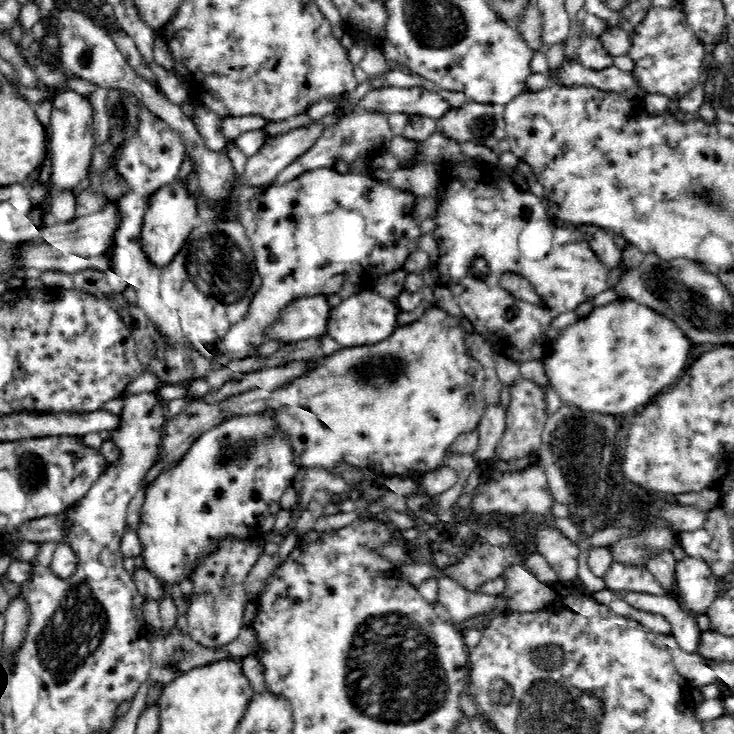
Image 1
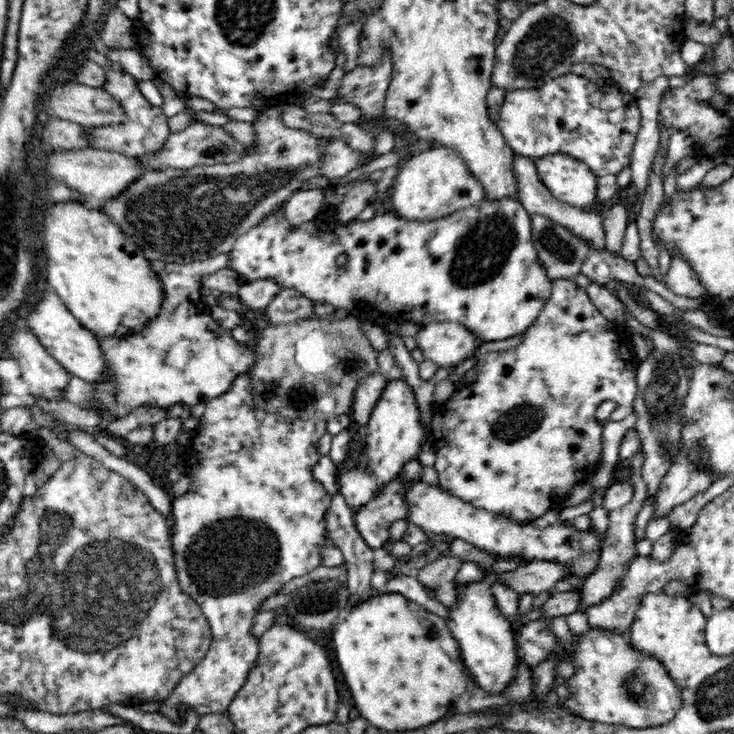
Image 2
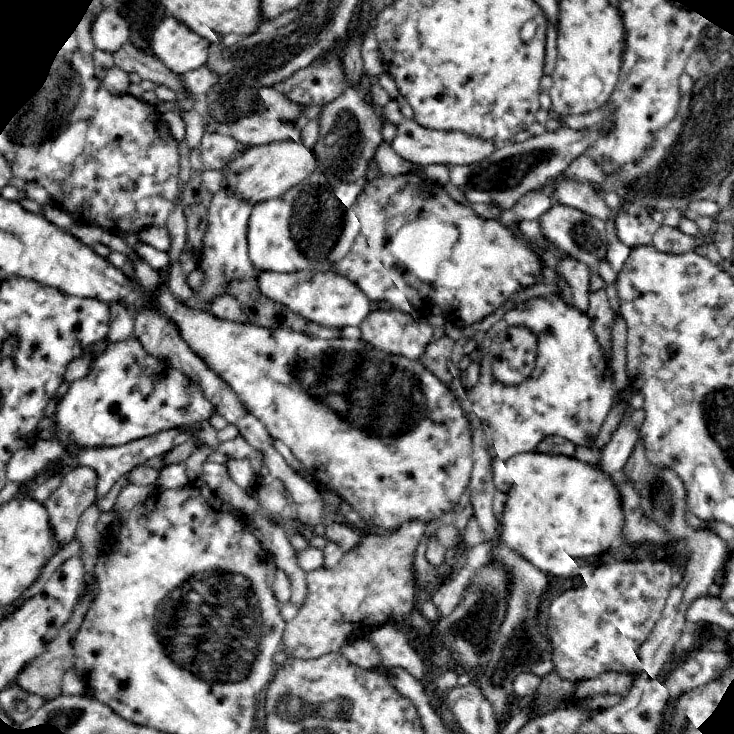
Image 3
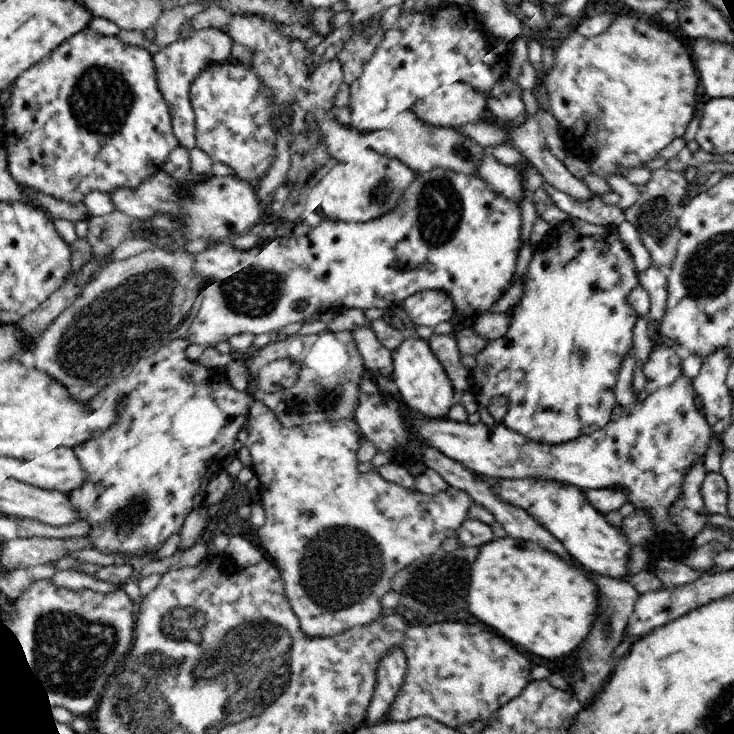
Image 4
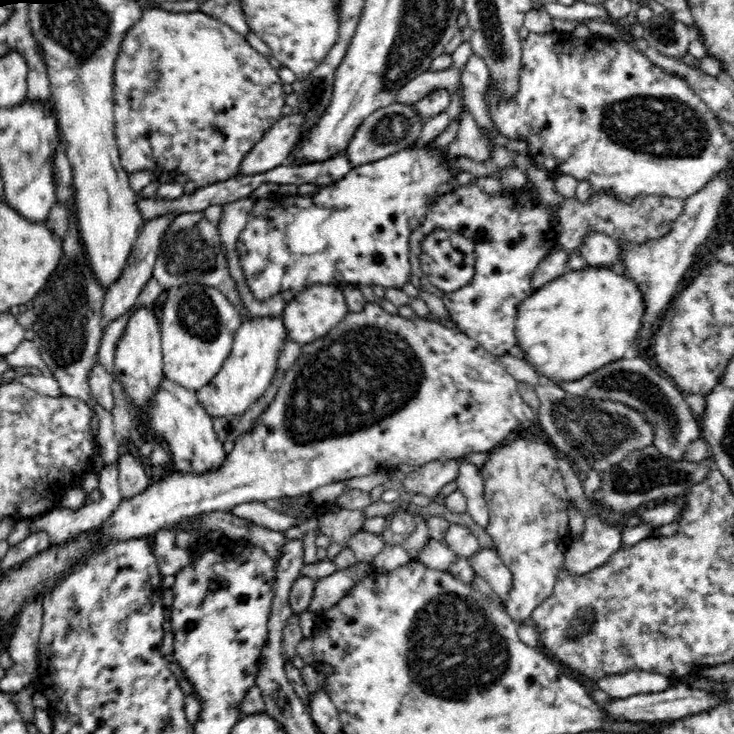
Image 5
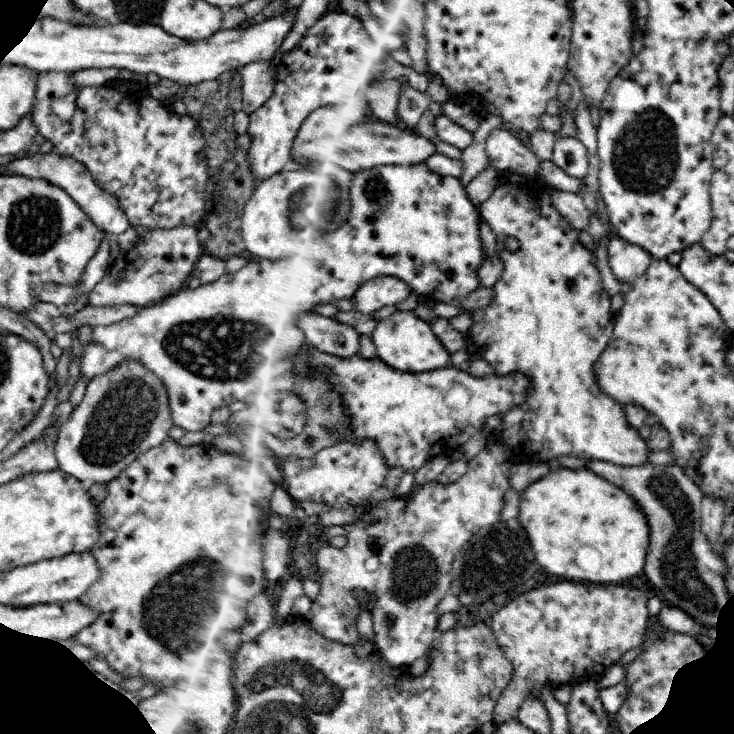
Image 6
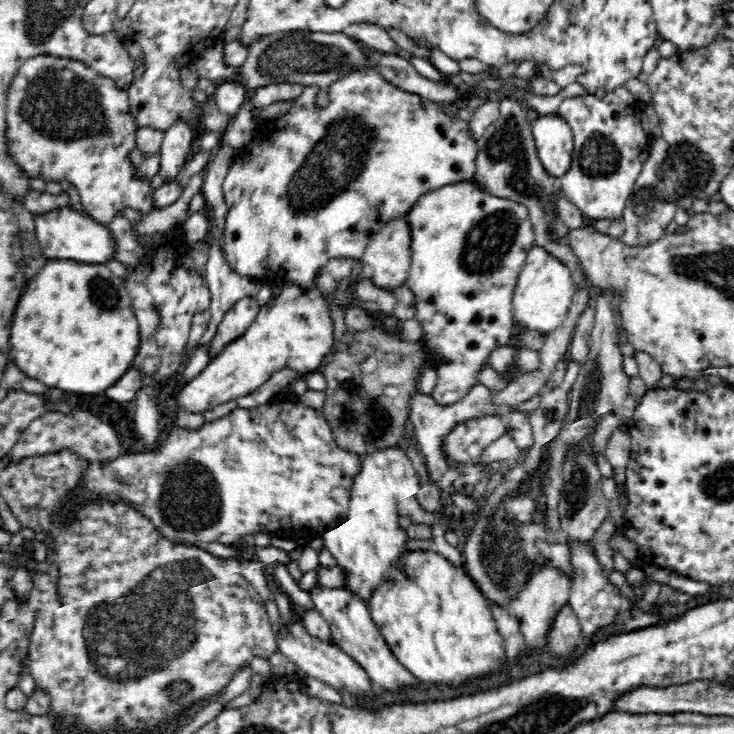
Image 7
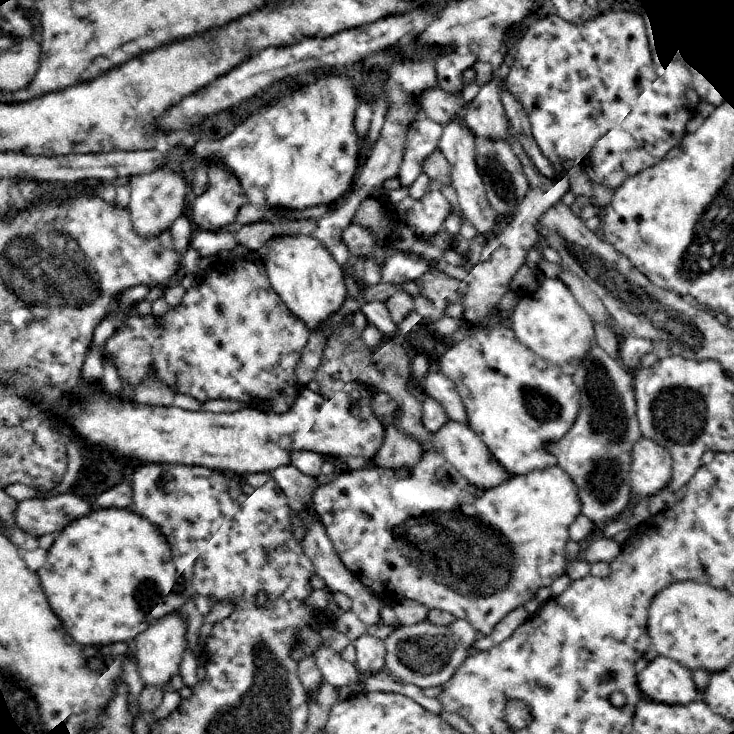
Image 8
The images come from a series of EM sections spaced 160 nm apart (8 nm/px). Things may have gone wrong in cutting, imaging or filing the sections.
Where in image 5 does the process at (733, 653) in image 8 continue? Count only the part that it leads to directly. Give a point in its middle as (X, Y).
(190, 94)

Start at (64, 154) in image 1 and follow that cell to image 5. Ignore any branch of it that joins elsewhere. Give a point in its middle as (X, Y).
(26, 141)

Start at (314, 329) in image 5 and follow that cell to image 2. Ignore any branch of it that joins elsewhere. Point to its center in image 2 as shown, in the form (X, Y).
(393, 435)

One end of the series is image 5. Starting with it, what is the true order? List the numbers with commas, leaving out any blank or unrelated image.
5, 3, 1, 6, 4, 2, 7, 8

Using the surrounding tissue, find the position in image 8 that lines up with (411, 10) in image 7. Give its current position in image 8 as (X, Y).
(567, 645)

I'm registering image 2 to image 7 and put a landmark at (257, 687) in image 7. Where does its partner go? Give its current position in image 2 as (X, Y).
(37, 481)

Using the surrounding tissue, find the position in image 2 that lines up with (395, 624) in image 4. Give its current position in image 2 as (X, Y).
(252, 622)

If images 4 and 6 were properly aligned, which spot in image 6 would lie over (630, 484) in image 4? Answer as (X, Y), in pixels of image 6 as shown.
(653, 377)

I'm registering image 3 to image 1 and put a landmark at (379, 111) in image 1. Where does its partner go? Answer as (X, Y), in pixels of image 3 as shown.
(524, 169)

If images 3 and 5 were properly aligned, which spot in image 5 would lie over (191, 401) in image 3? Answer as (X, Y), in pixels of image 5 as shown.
(267, 531)

